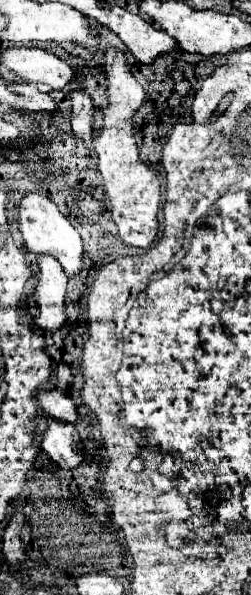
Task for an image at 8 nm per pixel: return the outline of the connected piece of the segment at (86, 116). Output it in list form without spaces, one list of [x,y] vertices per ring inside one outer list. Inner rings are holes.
[[[72,91],[72,129],[76,131],[76,135],[90,145],[92,143],[92,97],[88,91]]]

